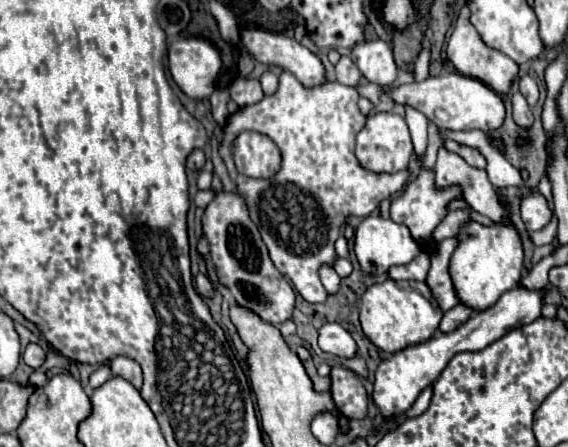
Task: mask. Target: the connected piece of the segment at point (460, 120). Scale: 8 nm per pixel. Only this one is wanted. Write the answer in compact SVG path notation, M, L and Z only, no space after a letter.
M444 74L444 76L430 76L424 82L412 82L402 84L396 88L394 98L398 104L410 104L424 112L424 116L434 122L438 128L446 130L482 130L492 132L496 130L504 120L504 102L502 98L482 84L476 78L468 78L462 74Z

